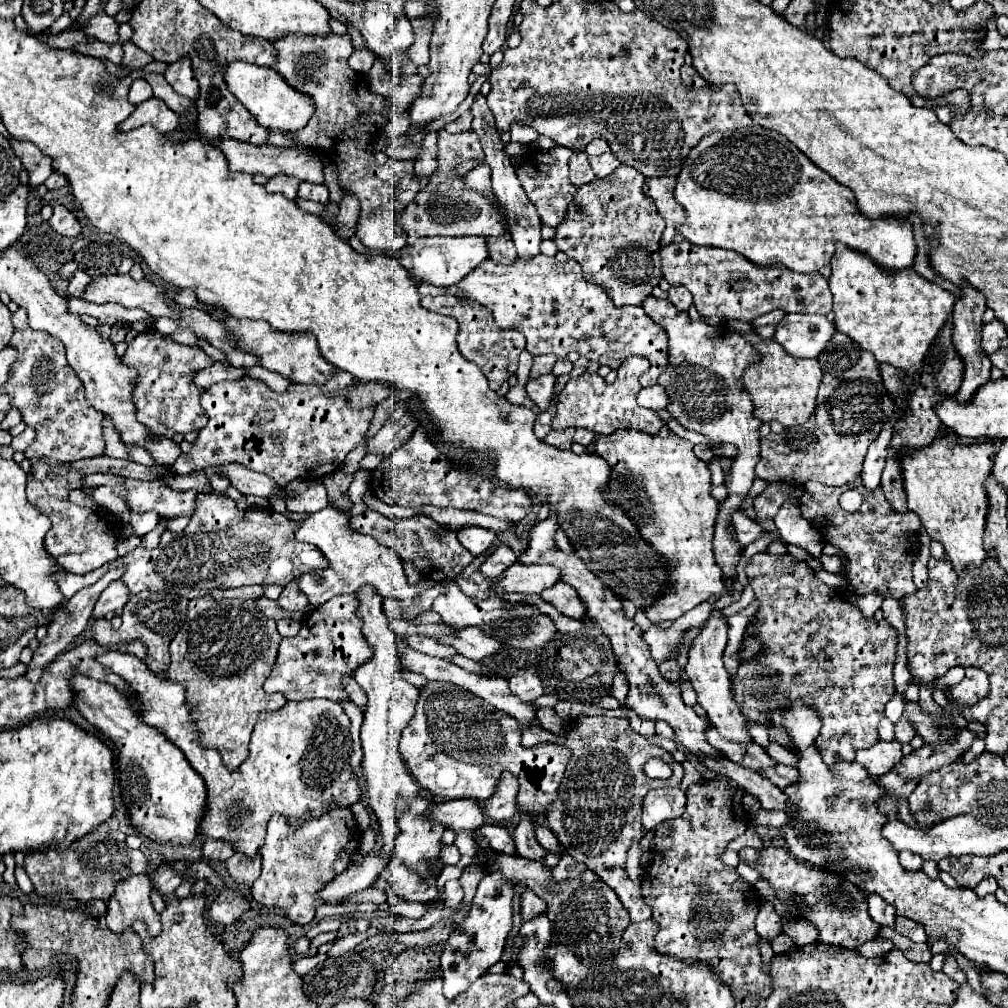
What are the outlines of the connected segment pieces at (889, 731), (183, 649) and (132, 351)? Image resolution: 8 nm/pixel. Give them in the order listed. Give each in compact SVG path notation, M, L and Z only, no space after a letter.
M882 717L882 721L878 723L878 733L880 733L882 741L894 739L894 725L892 725L892 721L888 717Z
M200 597L190 601L186 621L176 633L174 641L170 643L172 663L168 669L168 677L186 687L188 703L192 707L194 721L200 727L202 743L206 747L218 749L228 769L236 769L248 757L250 737L260 711L276 711L286 703L286 697L282 693L266 693L262 687L276 663L280 641L282 637L276 629L276 621L268 619L260 609L256 609L254 601L244 599L216 601L212 597Z
M148 329L134 337L128 345L122 361L130 367L136 367L140 377L134 389L134 403L138 407L138 421L146 423L150 431L160 437L172 439L174 433L186 435L188 431L200 431L206 425L206 411L200 405L200 397L204 389L192 383L192 377L214 363L210 355L206 355L200 347L180 345L174 339L166 339L160 331Z

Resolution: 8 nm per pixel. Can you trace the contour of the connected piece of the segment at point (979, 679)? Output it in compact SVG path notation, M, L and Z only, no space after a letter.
M968 667L962 683L950 687L950 705L962 711L964 705L974 705L988 695L988 675L978 667Z

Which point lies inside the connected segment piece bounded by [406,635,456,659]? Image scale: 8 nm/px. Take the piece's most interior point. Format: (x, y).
(425, 645)

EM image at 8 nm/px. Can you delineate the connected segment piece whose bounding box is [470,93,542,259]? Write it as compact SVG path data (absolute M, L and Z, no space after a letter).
M476 93L474 97L474 103L470 107L470 113L472 113L472 131L478 133L480 141L482 141L482 149L484 149L484 155L486 155L486 163L490 165L492 169L492 189L496 193L496 197L500 199L500 203L506 207L506 211L510 211L510 215L514 215L516 223L514 223L514 235L512 235L512 241L516 245L516 251L518 251L518 257L520 259L528 259L528 257L534 257L540 253L540 217L536 213L536 207L532 205L532 201L526 197L526 191L514 171L514 167L510 165L510 157L504 153L504 145L502 145L502 139L500 139L500 133L496 129L496 123L494 123L494 115L486 103L486 97L482 93Z

